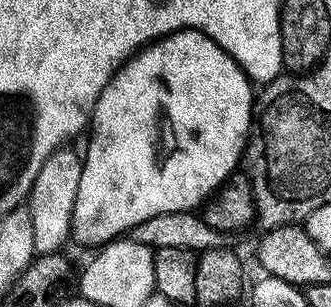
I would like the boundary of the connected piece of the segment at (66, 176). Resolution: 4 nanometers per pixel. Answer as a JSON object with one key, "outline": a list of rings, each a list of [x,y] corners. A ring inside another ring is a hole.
{"outline":[[[72,147],[56,149],[42,165],[28,200],[28,210],[33,225],[33,250],[37,254],[57,252],[64,247],[62,245],[66,239],[69,240],[74,203],[77,201],[81,183],[82,165],[81,154],[72,150]]]}

